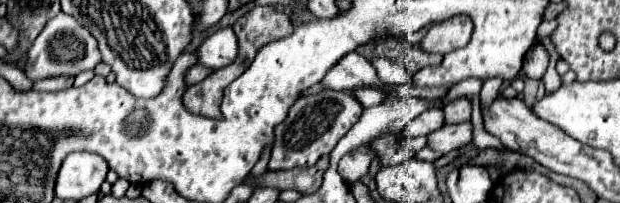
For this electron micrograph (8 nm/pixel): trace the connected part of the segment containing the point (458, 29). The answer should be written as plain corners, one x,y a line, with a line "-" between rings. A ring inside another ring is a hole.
456,16
448,22
432,26
426,36
420,40
420,48
424,52
440,52
448,54
456,48
462,48
470,42
472,36
472,20
466,16

